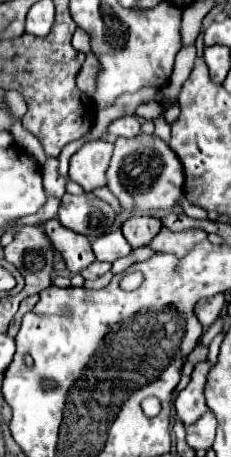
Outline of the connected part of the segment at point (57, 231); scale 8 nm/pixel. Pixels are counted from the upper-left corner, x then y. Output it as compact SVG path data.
M57 219L47 221L45 233L51 239L53 247L63 255L65 265L71 273L81 273L87 265L91 265L95 261L91 241L83 235L77 235L73 231L65 229L63 225L57 223Z

